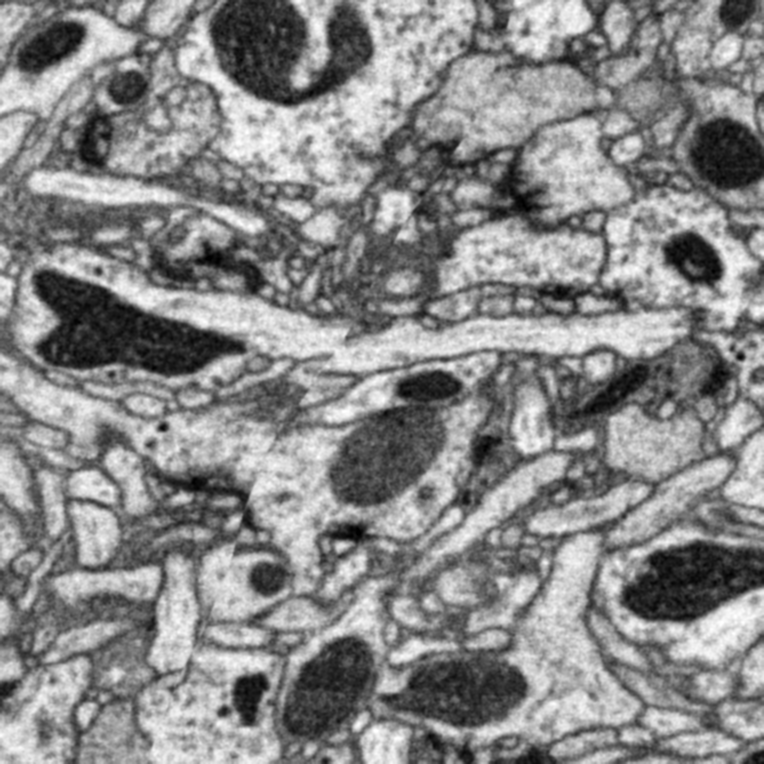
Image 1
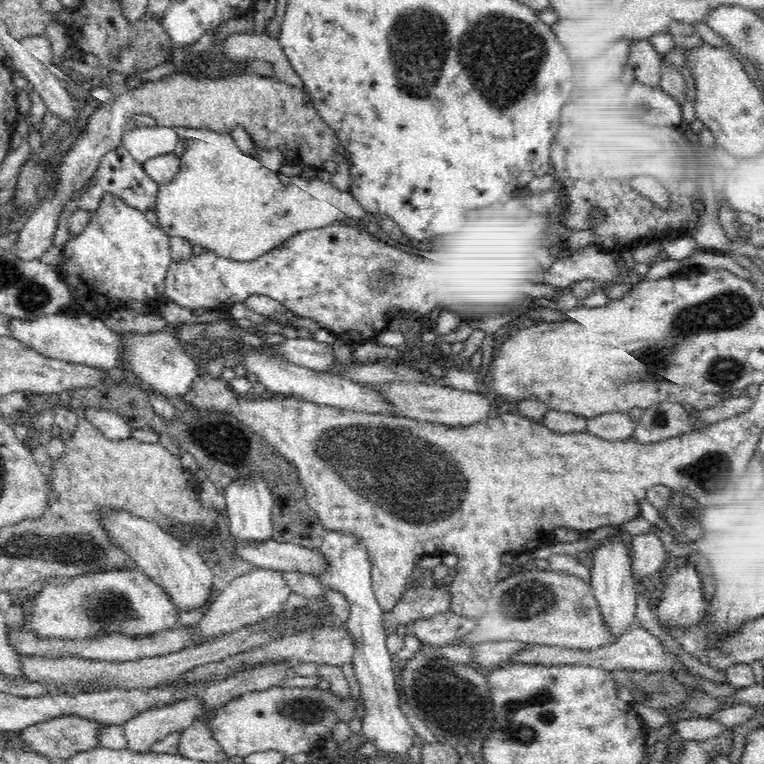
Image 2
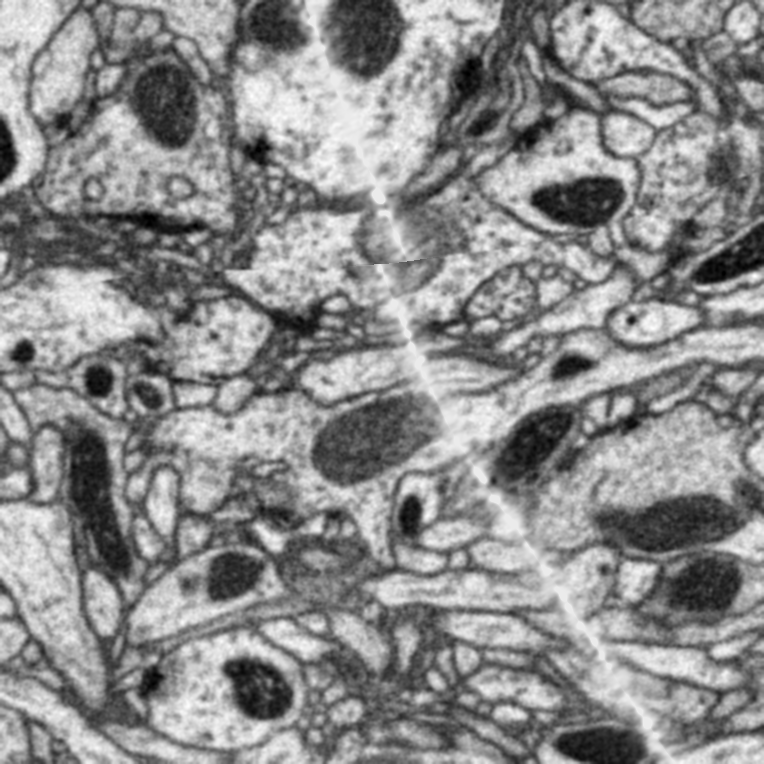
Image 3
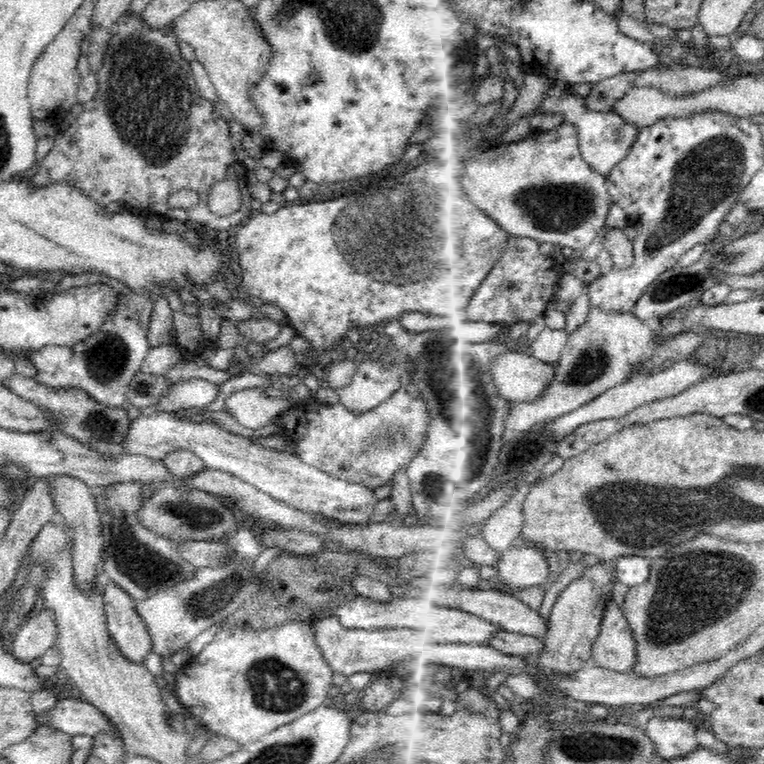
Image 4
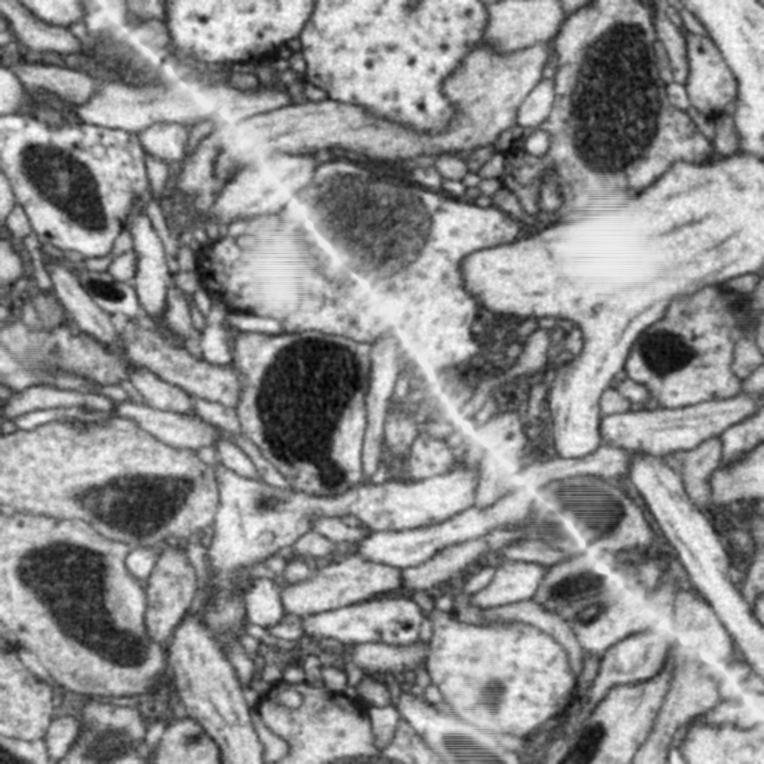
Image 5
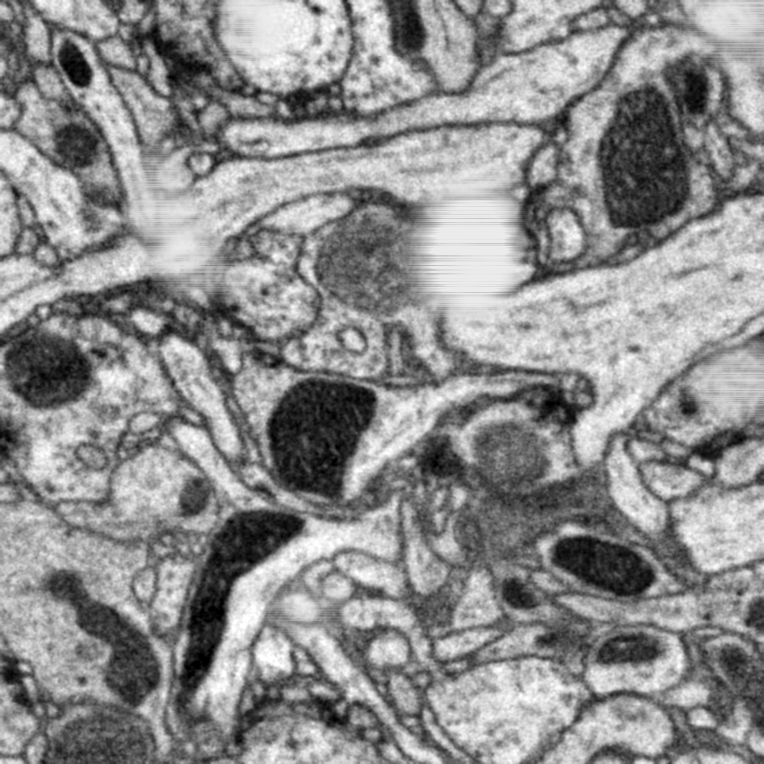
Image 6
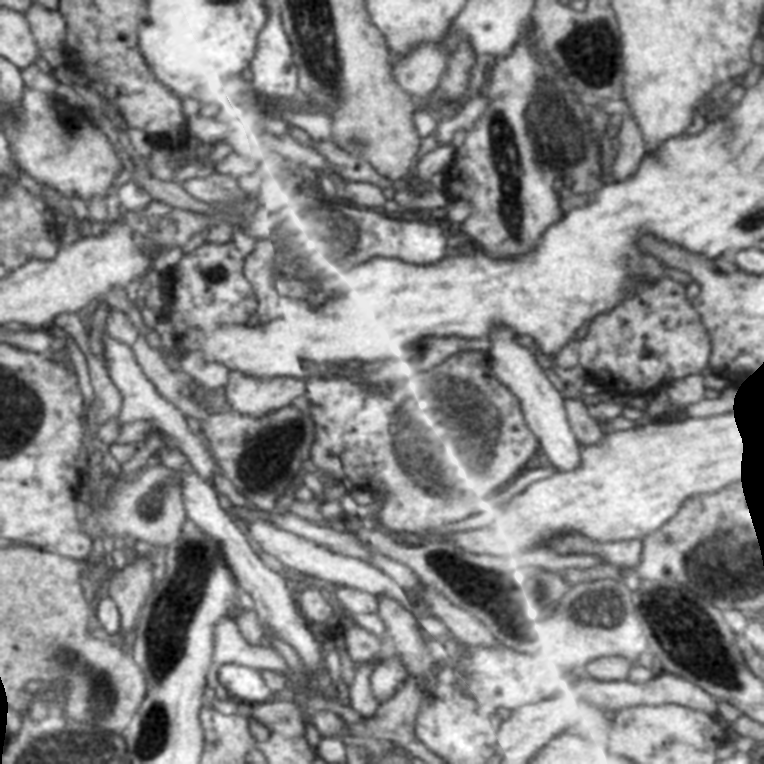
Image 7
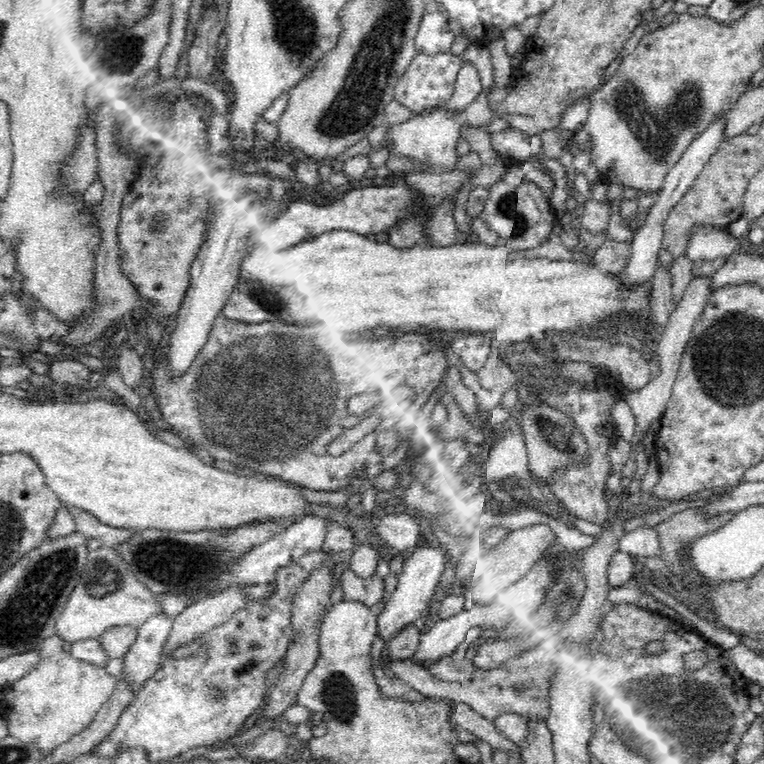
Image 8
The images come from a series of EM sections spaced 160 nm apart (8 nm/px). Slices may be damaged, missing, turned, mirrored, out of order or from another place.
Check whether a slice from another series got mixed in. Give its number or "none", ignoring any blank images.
none

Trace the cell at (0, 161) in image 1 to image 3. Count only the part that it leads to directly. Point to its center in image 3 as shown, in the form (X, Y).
(56, 84)

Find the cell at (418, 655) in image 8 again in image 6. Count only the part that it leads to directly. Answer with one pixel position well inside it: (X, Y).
(273, 653)

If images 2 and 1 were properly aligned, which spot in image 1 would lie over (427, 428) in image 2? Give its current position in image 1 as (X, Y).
(356, 409)

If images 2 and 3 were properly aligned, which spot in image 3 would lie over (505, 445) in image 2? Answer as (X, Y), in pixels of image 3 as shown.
(265, 416)

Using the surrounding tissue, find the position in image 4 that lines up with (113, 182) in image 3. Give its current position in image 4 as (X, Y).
(103, 184)

